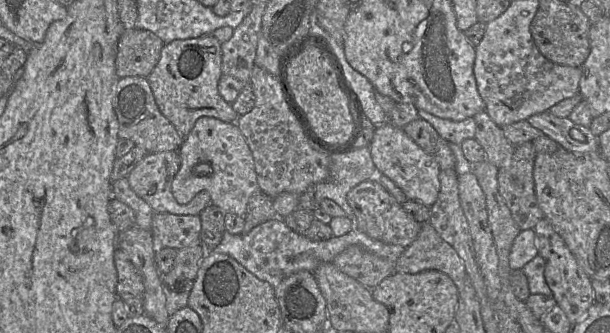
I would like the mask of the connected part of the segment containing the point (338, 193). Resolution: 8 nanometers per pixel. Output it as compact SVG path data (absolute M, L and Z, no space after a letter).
M368 146L330 156L329 178L315 185L317 207L324 199L330 199L344 210L346 217L353 217L347 194L359 183L374 178L377 173Z

